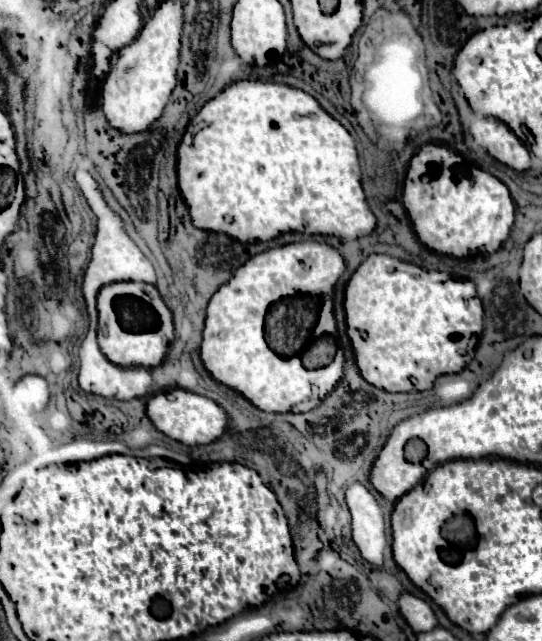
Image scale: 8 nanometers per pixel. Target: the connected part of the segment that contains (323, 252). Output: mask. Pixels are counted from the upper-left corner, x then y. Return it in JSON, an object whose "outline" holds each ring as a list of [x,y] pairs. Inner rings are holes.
{"outline":[[[316,241],[290,243],[248,259],[248,263],[244,263],[244,267],[240,267],[240,271],[236,271],[236,275],[228,283],[224,283],[208,303],[204,341],[200,349],[200,359],[206,371],[222,385],[242,393],[250,403],[254,403],[262,411],[304,413],[314,409],[342,379],[344,357],[338,355],[328,367],[314,371],[308,371],[302,365],[300,357],[318,337],[336,335],[332,289],[342,271],[342,255],[334,247]],[[282,297],[300,297],[300,303],[276,303]]]}

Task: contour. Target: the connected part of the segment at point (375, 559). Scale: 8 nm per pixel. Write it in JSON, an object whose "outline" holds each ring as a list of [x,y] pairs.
{"outline":[[[352,483],[346,489],[346,503],[352,513],[352,539],[364,561],[382,567],[382,555],[386,547],[382,511],[372,493],[360,485]]]}

